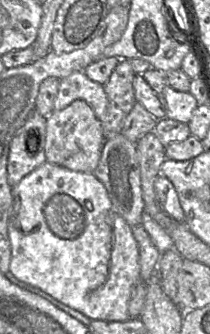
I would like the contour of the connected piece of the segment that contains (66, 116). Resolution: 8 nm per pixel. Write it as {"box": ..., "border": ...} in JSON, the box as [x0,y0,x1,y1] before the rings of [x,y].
{"box":[45,100,105,173],"border":[[[74,100],[60,111],[53,111],[46,122],[45,157],[49,163],[72,171],[93,173],[105,143],[101,121],[84,100]]]}

